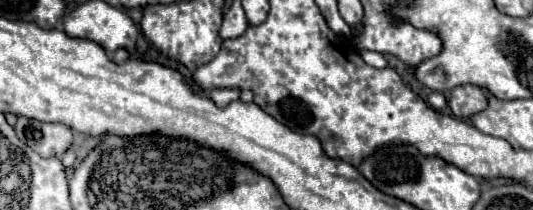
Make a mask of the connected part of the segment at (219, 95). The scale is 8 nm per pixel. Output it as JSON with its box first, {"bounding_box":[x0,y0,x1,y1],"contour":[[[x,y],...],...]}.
{"bounding_box":[209,89,241,107],"contour":[[[211,89],[211,93],[209,93],[209,97],[211,97],[217,105],[221,105],[221,107],[225,107],[225,105],[229,105],[231,101],[239,99],[239,95],[241,95],[239,89]]]}

